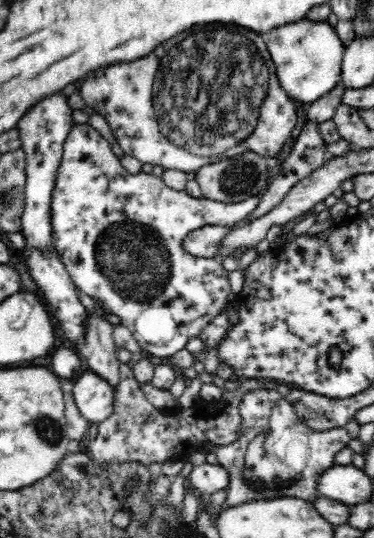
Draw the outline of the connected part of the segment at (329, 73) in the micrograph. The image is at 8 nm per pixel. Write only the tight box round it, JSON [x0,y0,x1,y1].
[266,18,345,103]

